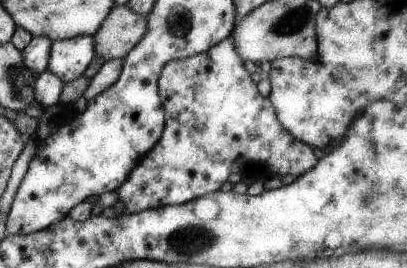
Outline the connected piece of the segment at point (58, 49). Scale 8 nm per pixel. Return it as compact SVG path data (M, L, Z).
M94 35L74 36L53 42L48 69L64 83L85 74L96 56Z

